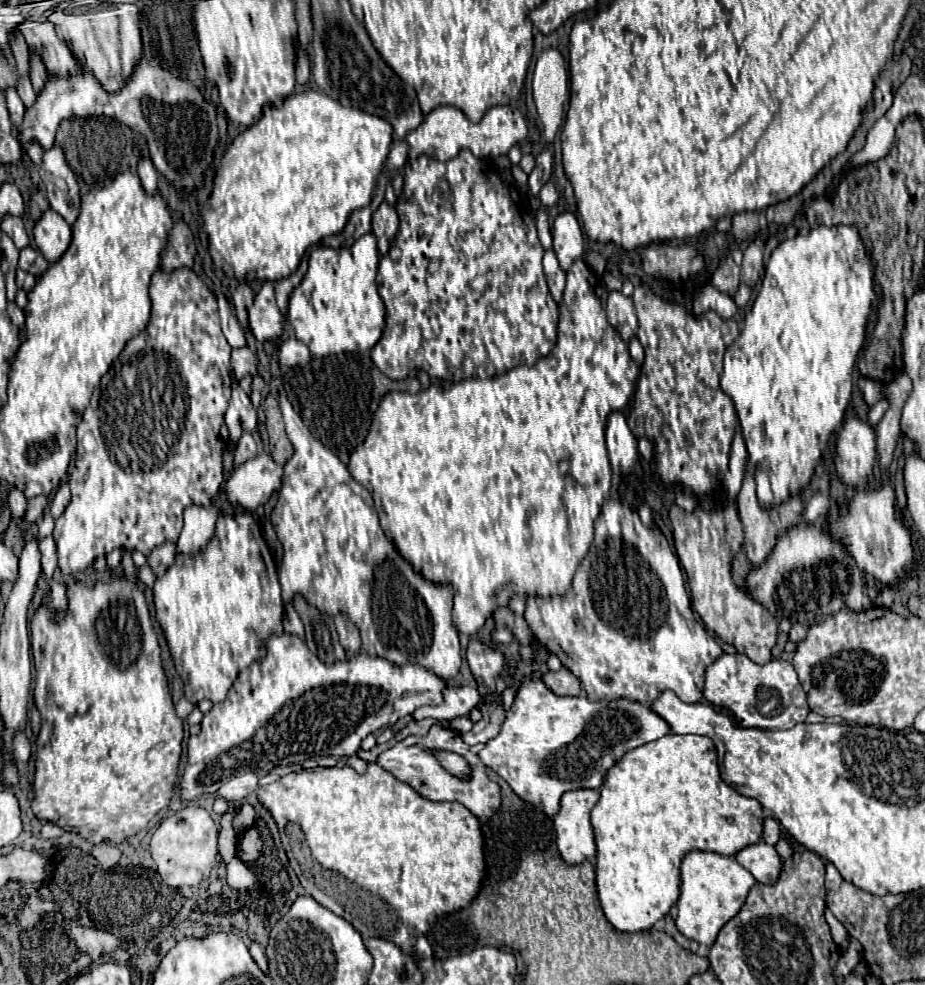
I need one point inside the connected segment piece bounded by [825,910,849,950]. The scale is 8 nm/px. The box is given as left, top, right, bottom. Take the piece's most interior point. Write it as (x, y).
(839, 932)

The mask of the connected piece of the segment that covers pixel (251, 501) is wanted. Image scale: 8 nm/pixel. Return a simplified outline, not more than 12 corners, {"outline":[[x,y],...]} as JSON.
{"outline":[[269,454],[235,466],[223,486],[231,506],[253,512],[279,490]]}

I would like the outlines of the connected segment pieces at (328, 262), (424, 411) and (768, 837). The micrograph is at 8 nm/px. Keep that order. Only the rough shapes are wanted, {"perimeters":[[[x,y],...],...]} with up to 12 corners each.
{"perimeters":[[[371,232],[311,246],[287,320],[315,358],[385,328]],[[583,260],[555,348],[385,394],[349,474],[477,636],[565,594],[639,366]],[[775,818],[764,821],[762,840],[777,844],[779,822]]]}

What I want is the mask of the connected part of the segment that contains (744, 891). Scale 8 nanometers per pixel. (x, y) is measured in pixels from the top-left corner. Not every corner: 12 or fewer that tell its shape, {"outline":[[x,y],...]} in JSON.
{"outline":[[689,852],[677,928],[711,946],[757,880],[735,856]]}

